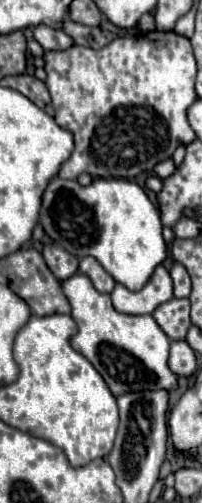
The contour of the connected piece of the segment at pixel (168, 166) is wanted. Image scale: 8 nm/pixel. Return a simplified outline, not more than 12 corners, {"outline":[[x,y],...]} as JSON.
{"outline":[[173,159],[157,163],[153,171],[165,179],[175,171]]}

